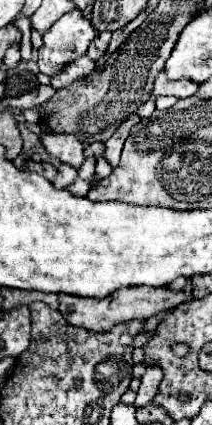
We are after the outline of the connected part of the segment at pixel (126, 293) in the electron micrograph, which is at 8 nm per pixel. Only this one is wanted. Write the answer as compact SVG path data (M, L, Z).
M122 287L104 299L84 299L74 295L58 295L58 297L60 297L60 313L64 315L64 319L74 327L82 327L92 333L110 331L114 325L132 319L140 319L140 321L150 319L162 311L174 309L180 303L188 301L184 291L172 291L170 287Z

